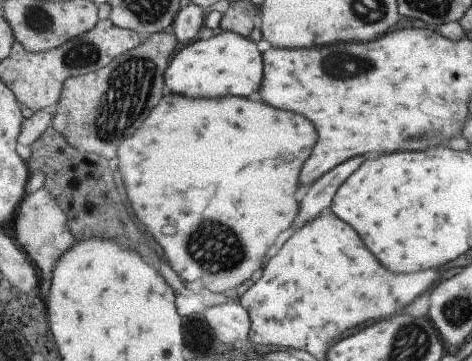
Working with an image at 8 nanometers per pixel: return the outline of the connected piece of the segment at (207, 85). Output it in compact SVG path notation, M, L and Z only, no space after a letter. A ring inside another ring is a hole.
M224 31L210 39L198 40L179 51L172 61L167 72L169 86L175 93L197 98L247 97L260 93L266 75L265 48L265 44L235 31Z

